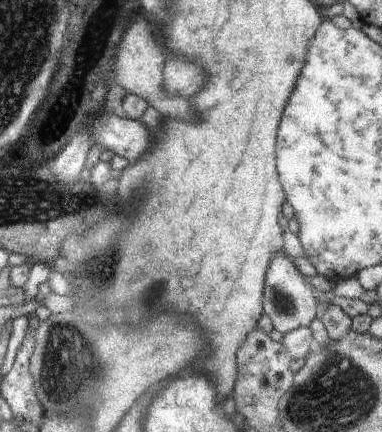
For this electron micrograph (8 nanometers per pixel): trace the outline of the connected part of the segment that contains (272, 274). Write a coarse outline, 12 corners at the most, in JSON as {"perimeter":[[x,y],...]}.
{"perimeter":[[273,257],[264,281],[265,315],[285,334],[319,315],[295,265]]}

